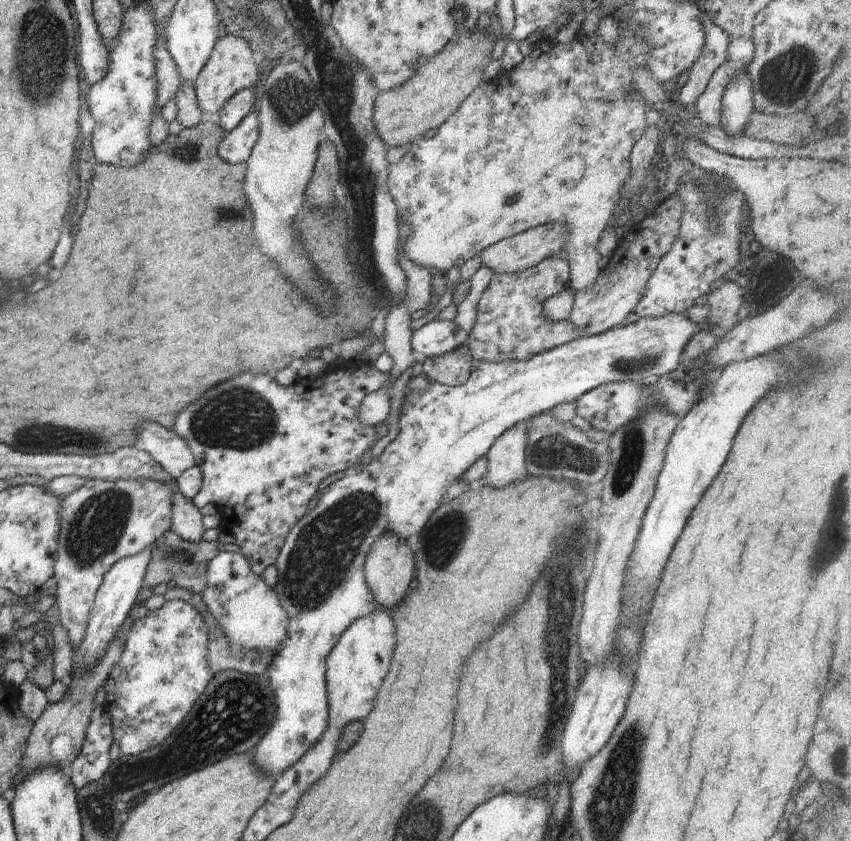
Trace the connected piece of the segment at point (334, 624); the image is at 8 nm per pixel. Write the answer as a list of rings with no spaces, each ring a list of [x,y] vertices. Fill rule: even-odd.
[[[670,313],[666,316],[653,319],[639,319],[635,323],[631,323],[621,328],[613,328],[609,331],[603,332],[599,335],[590,335],[577,338],[572,342],[565,345],[554,347],[553,349],[544,351],[539,355],[534,355],[524,361],[504,360],[500,362],[492,361],[477,361],[473,360],[471,375],[468,380],[461,385],[451,387],[448,385],[441,385],[440,383],[433,382],[432,386],[429,386],[425,391],[412,391],[406,393],[404,396],[404,404],[402,404],[401,413],[399,414],[399,427],[400,432],[396,439],[394,439],[384,450],[384,453],[380,456],[379,460],[373,460],[365,466],[360,466],[356,470],[346,472],[345,476],[332,483],[330,486],[319,495],[318,505],[313,510],[308,510],[305,517],[299,520],[289,532],[289,535],[284,541],[283,547],[279,552],[277,561],[275,562],[278,570],[278,583],[273,588],[276,592],[282,606],[289,616],[288,638],[284,642],[282,650],[271,660],[268,665],[268,678],[270,678],[270,684],[272,684],[272,692],[276,696],[276,724],[268,729],[268,732],[262,737],[256,750],[254,750],[253,761],[264,771],[267,775],[274,777],[275,780],[280,776],[283,770],[291,767],[296,760],[300,760],[300,757],[309,748],[312,748],[318,738],[322,736],[324,730],[328,726],[328,695],[327,695],[327,680],[325,672],[327,669],[327,658],[332,649],[337,645],[337,642],[342,636],[342,633],[351,625],[355,620],[361,619],[366,615],[369,615],[372,611],[378,607],[375,604],[373,592],[367,585],[365,579],[365,560],[368,553],[375,542],[383,535],[396,535],[402,541],[406,541],[410,536],[418,534],[426,524],[430,515],[446,501],[446,490],[454,484],[456,480],[461,480],[464,472],[482,456],[486,457],[486,453],[492,448],[495,440],[509,428],[512,428],[516,423],[540,415],[546,411],[550,411],[556,404],[564,404],[564,402],[572,402],[577,398],[580,398],[585,392],[592,390],[593,388],[605,385],[608,383],[617,383],[622,381],[652,381],[659,379],[662,375],[668,375],[670,372],[674,372],[680,364],[680,359],[683,358],[684,347],[690,342],[690,339],[698,334],[700,331],[710,332],[711,326],[708,321],[702,321],[701,323],[695,323],[690,320],[686,313]]]

